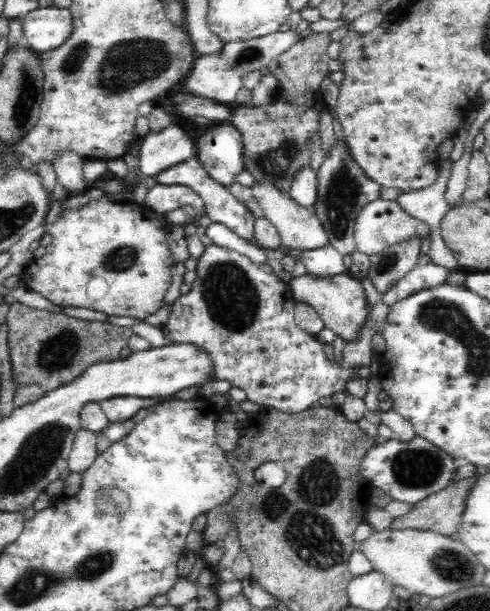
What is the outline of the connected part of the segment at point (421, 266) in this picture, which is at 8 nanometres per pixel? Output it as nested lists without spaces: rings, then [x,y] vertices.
[[[422,253],[414,268],[384,291],[381,302],[391,306],[414,295],[416,291],[440,286],[446,281],[446,275],[448,271],[444,267],[434,264],[428,253]]]

